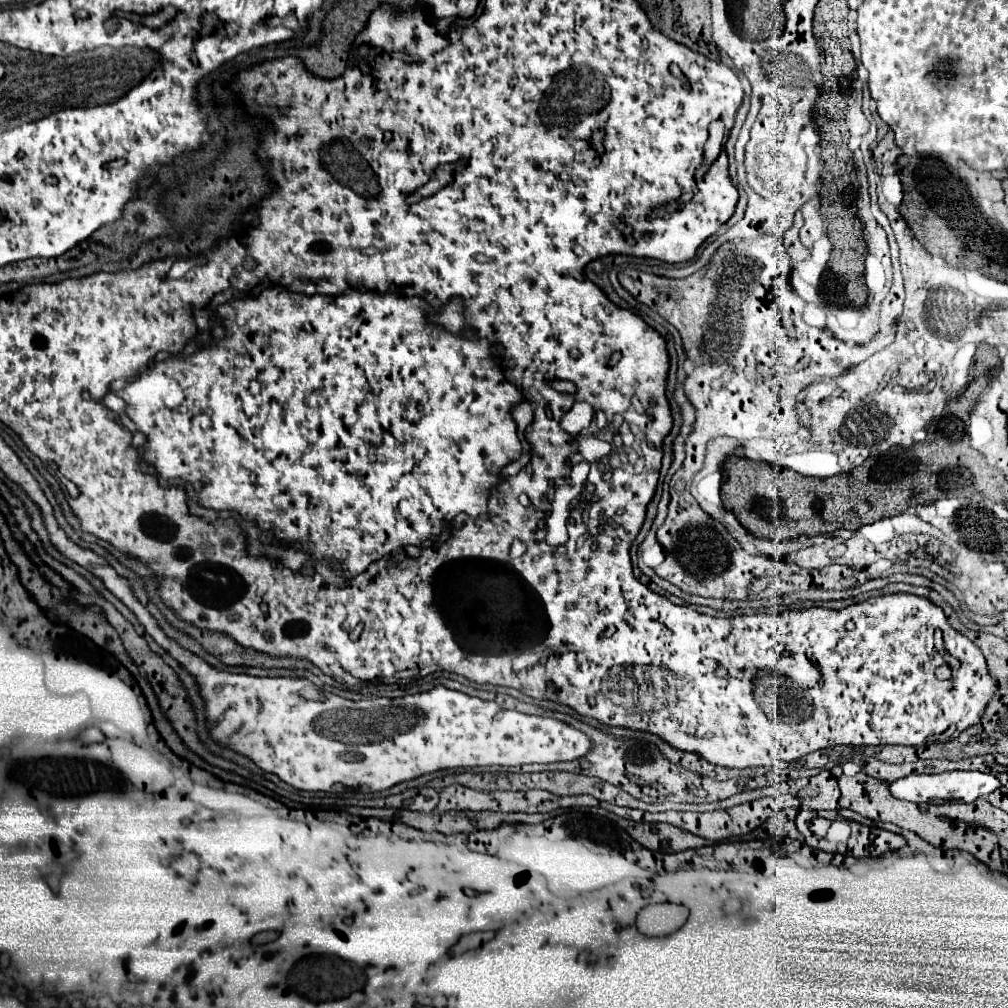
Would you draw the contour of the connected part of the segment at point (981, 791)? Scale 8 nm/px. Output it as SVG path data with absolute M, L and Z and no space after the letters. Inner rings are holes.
M949 771L939 775L909 775L905 779L897 779L889 785L891 793L897 799L913 801L913 803L935 803L935 801L961 801L961 803L973 803L979 797L987 797L995 789L999 789L1001 783L995 775L981 773L981 771Z

